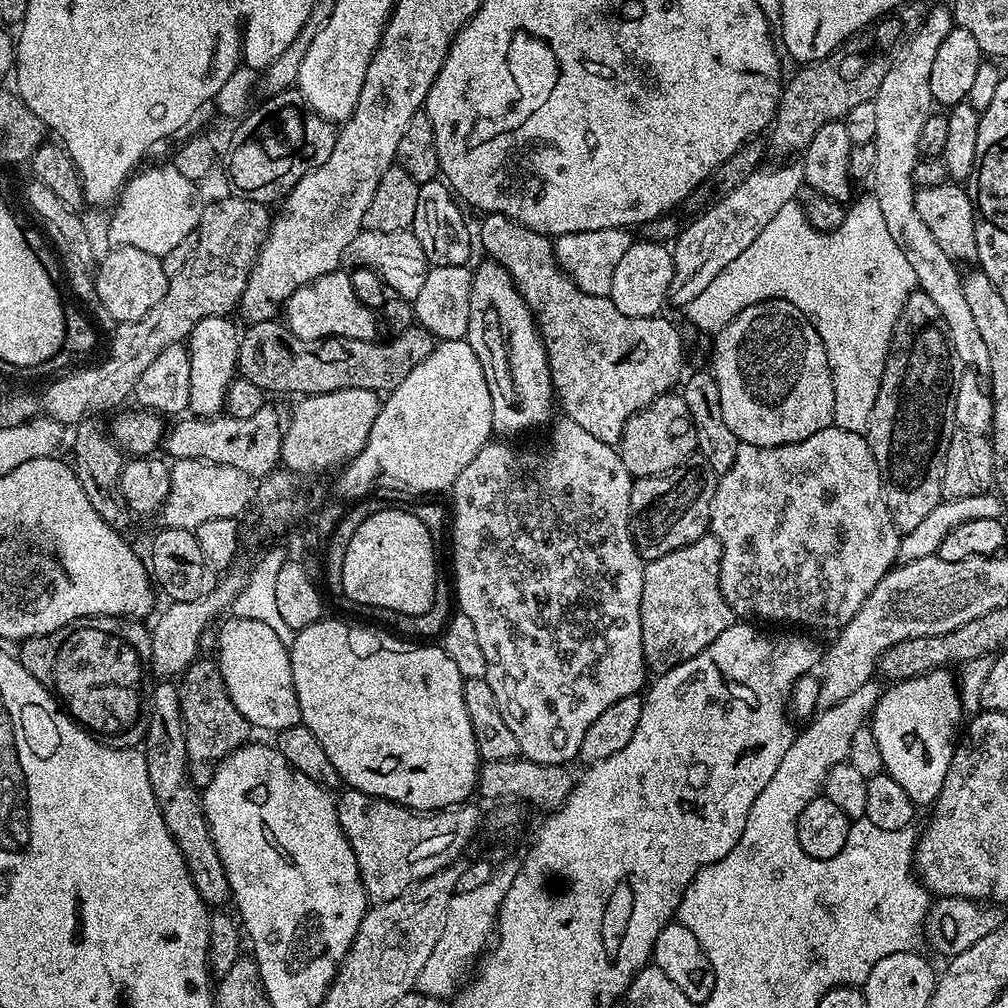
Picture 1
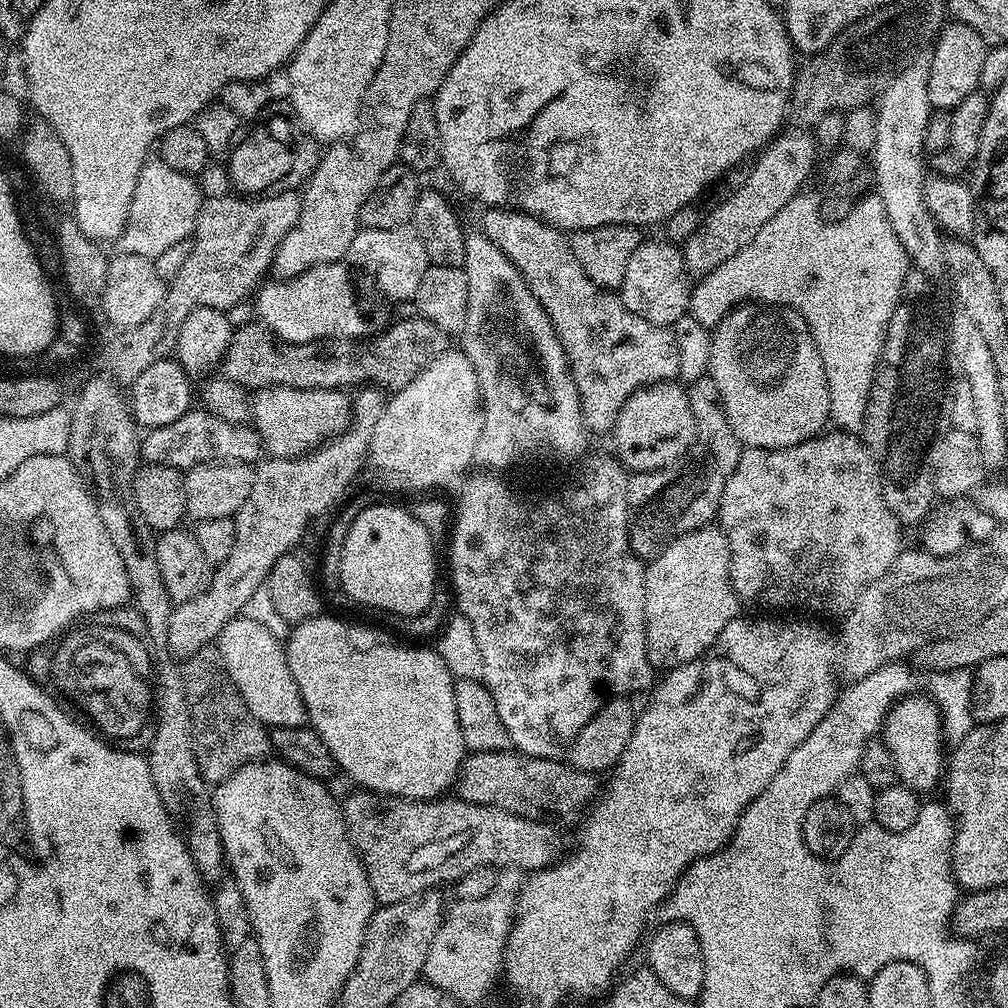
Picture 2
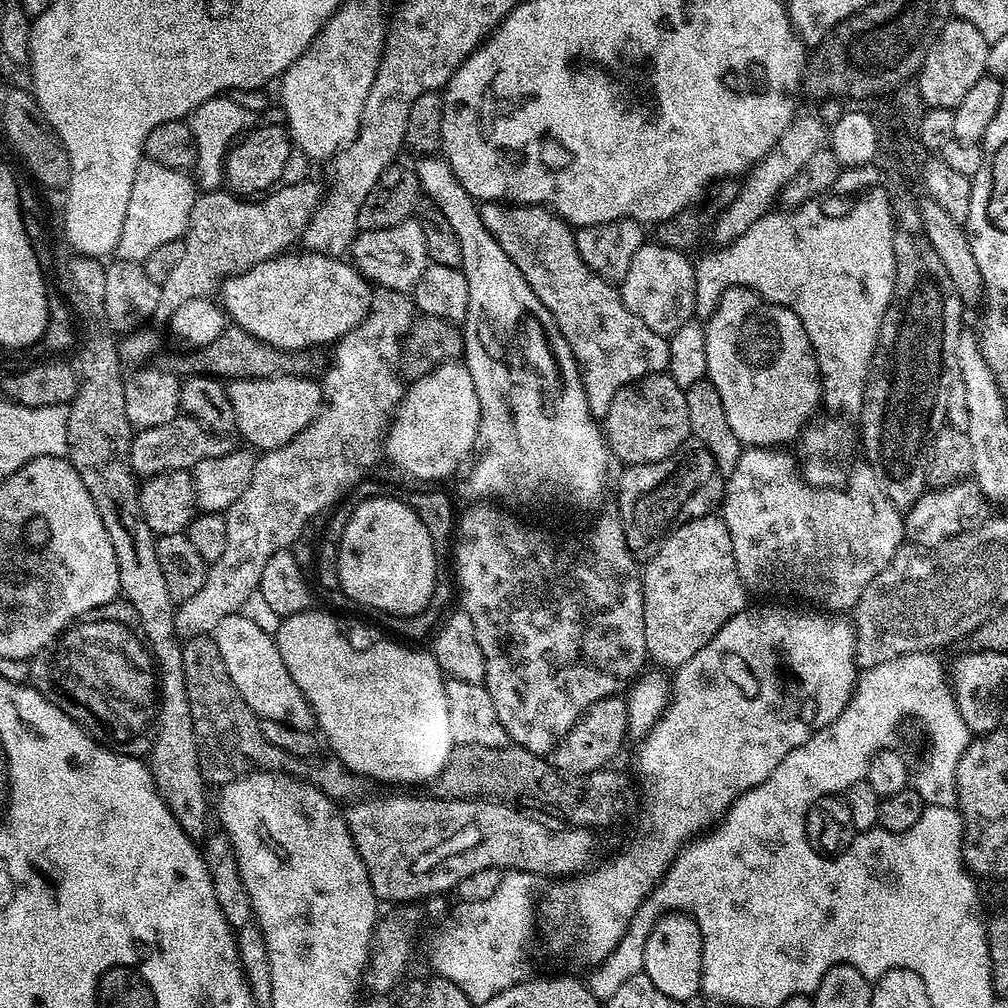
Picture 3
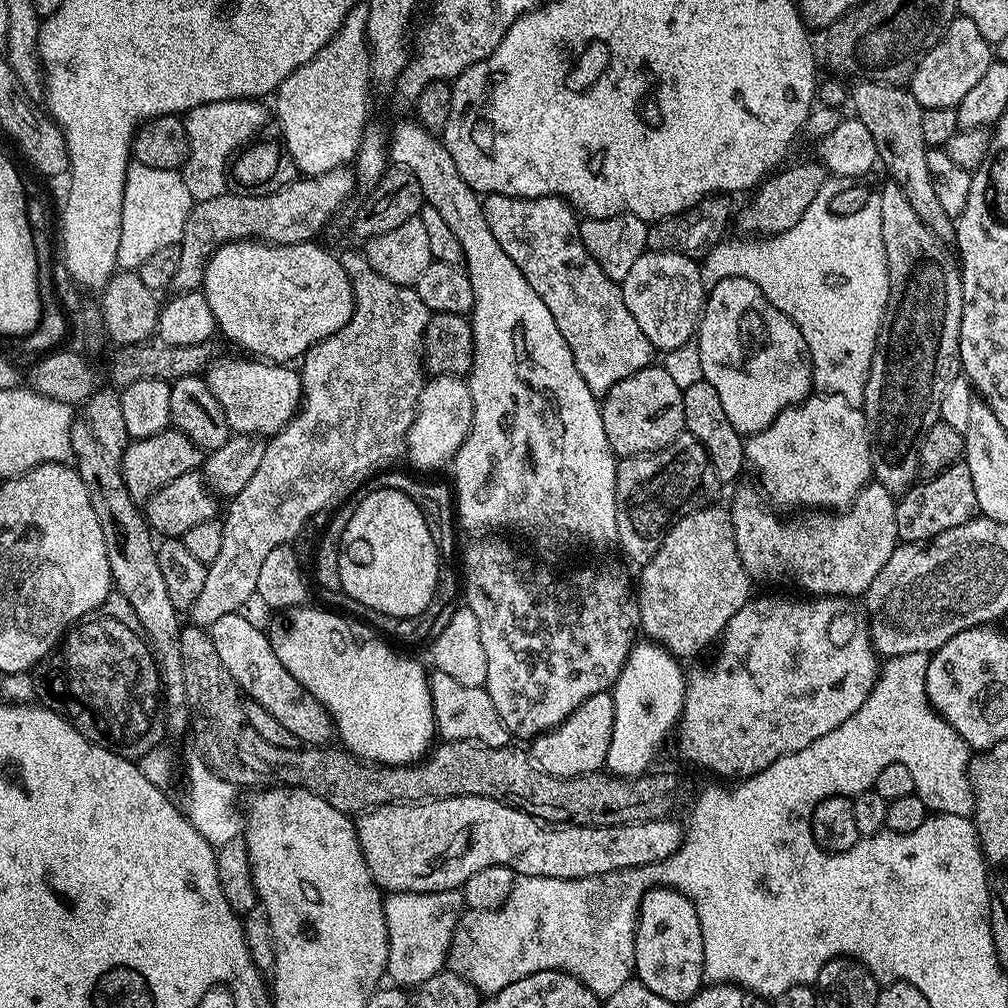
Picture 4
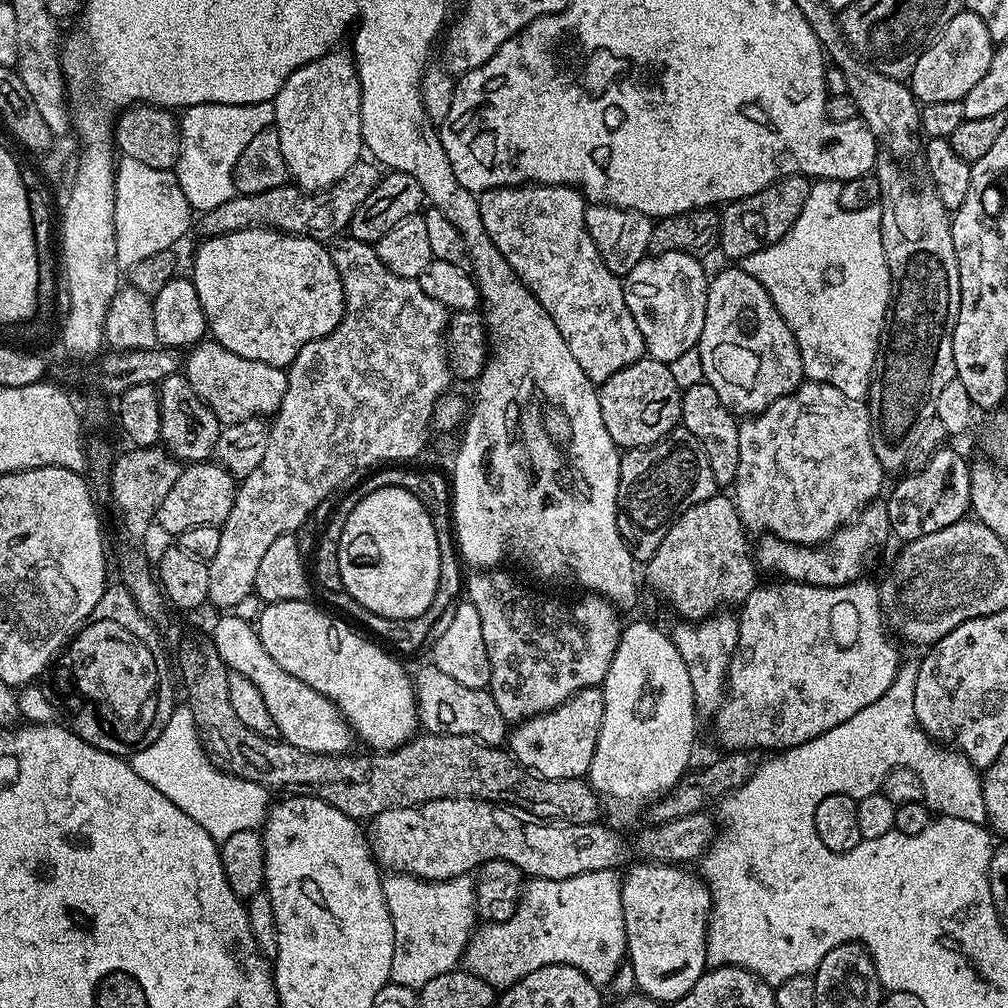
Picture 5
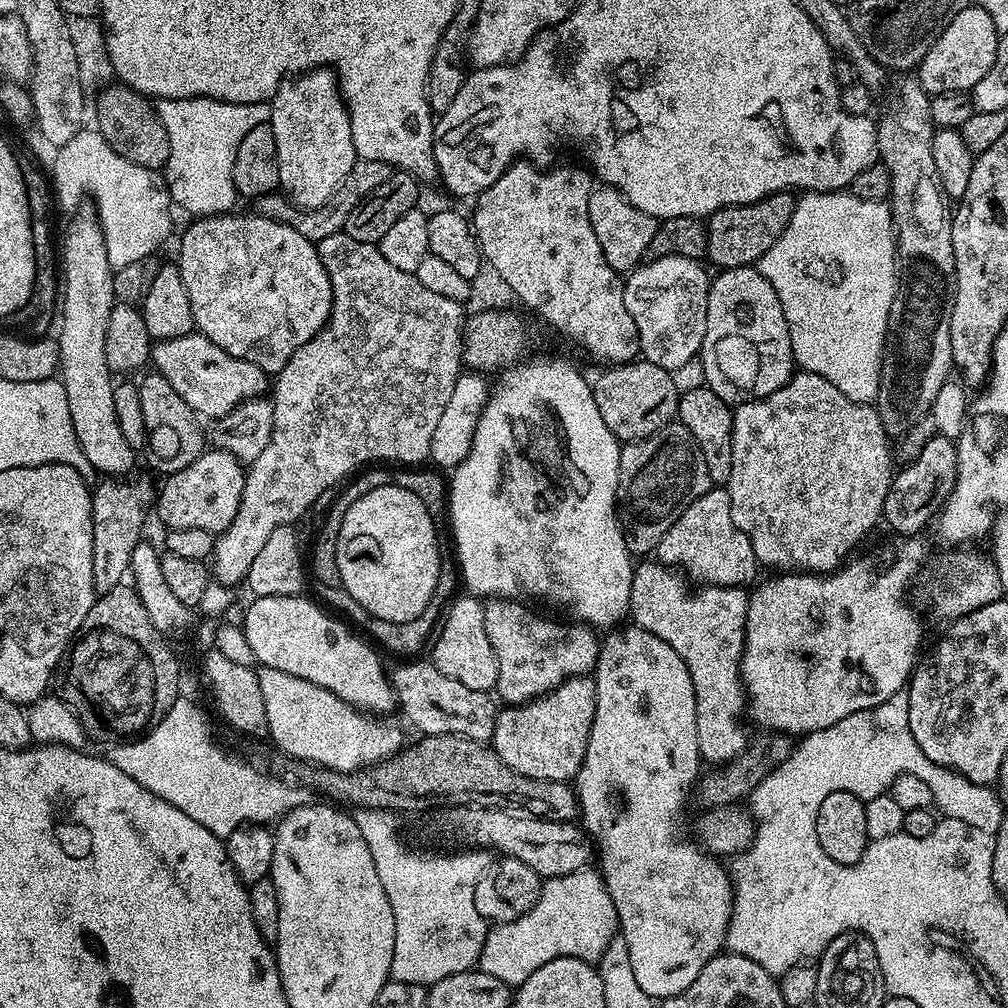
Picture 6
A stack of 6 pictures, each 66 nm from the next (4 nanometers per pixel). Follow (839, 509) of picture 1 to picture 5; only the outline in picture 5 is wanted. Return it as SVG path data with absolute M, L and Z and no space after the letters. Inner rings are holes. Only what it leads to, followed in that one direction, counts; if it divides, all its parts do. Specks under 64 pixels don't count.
M873 502L860 511L855 520L838 529L829 540L819 546L791 544L776 536L761 535L754 544L754 559L761 573L773 572L773 577L783 578L794 584L814 586L842 586L853 584L865 575L864 572L876 560L880 547L890 540L888 506L884 502Z

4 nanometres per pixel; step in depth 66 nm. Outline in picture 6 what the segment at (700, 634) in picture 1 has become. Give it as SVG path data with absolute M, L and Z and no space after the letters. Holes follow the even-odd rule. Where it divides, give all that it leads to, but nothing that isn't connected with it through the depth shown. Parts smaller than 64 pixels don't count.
M727 487L709 488L702 498L690 502L690 506L682 510L682 518L678 518L678 522L674 522L674 526L662 534L662 542L658 542L654 553L655 559L661 564L679 566L700 586L738 588L751 585L757 579L758 571L754 546L750 546L750 538L746 538L746 534L734 526L731 505Z

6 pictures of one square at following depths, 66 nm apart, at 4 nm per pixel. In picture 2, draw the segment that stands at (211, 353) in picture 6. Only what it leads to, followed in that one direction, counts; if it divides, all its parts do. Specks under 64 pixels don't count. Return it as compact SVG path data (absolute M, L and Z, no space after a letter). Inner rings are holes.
M262 388L251 397L250 420L260 434L267 455L272 458L302 456L347 430L352 422L352 402L334 388Z

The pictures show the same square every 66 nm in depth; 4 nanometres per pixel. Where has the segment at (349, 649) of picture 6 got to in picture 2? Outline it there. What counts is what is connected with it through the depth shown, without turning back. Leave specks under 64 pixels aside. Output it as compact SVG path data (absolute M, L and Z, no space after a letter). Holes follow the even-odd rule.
M321 614L295 625L286 637L290 674L294 674L294 682L298 686L300 697L308 711L307 723L322 738L322 742L326 742L330 754L336 759L337 769L341 773L345 772L356 783L353 785L369 792L381 792L383 796L400 796L403 800L435 800L443 797L447 793L444 791L451 784L453 787L457 783L460 769L466 759L464 739L458 722L456 686L452 672L446 666L446 662L442 662L442 658L432 646L408 648L407 643L400 642L397 648L376 648L376 652L368 652L368 656L356 656L356 652L348 652L348 640L344 640L344 629L348 624L340 628L343 622L343 619L336 616Z

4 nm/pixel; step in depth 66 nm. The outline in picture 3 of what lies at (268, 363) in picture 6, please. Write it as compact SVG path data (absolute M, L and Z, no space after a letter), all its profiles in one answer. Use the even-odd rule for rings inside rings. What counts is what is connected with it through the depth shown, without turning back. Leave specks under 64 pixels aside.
M307 250L292 255L272 256L236 276L227 277L218 292L227 319L235 327L254 334L254 338L275 348L285 348L287 352L312 350L317 347L315 344L335 345L337 340L364 321L370 303L369 285L347 259Z

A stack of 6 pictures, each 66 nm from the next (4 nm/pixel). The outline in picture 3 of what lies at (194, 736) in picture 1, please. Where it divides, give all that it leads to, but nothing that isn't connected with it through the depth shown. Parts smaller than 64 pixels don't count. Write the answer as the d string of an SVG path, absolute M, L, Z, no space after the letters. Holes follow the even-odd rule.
M215 635L190 636L183 641L182 670L186 670L186 694L190 698L190 714L194 718L200 773L203 774L209 785L223 786L243 776L249 776L252 772L282 772L308 781L318 790L322 790L322 794L326 794L334 802L341 802L340 800L355 802L363 800L369 795L370 781L368 777L360 776L354 770L350 770L341 760L291 756L286 754L286 750L278 750L278 746L273 746L267 740L266 734L262 734L260 729L260 717L255 716L250 710L250 706L246 706L242 694L238 694L238 686L234 686L234 682L230 682L230 670L226 670L226 662L222 662L222 654L218 650Z

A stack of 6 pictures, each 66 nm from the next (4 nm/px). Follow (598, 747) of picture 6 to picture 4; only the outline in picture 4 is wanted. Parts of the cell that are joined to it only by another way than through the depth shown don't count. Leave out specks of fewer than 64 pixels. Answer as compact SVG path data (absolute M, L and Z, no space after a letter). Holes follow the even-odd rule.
M637 642L630 650L610 691L614 698L614 730L610 734L610 748L606 768L611 775L621 778L636 778L647 773L656 760L656 751L664 744L668 735L673 735L684 709L685 669L680 669L681 661L660 644ZM671 886L649 888L639 901L634 976L654 994L668 999L673 1006L691 1000L702 987L706 976L706 945L702 942L702 926L690 898Z

